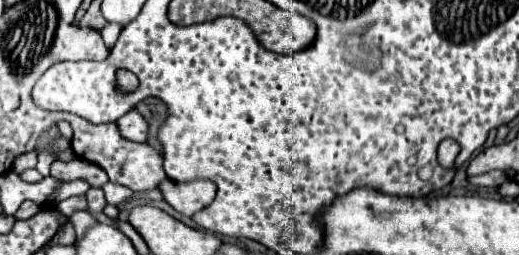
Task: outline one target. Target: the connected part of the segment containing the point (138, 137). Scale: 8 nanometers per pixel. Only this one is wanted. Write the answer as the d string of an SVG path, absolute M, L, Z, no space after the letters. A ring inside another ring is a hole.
M132 109L128 111L126 115L122 115L118 121L116 121L116 127L120 131L120 135L128 141L136 141L136 143L142 143L146 141L146 131L148 131L148 123L144 121L144 117Z

